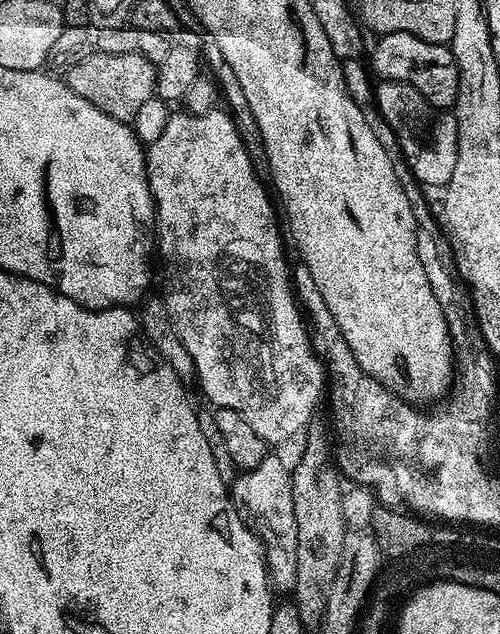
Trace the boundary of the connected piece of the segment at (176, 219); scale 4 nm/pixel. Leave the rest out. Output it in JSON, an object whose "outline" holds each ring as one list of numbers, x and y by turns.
{"outline":[[179,109,168,117,164,132,146,148,147,184,151,187,151,198,155,200,155,219,159,223,159,255,164,259,163,271,167,274,167,295,165,306,167,315,175,327,177,337,189,349,193,357,195,379,203,390,206,401,212,408,237,409,257,429,257,433,268,445,278,445,287,437,304,430,316,414,315,406,319,398,325,395,325,368,322,359,311,346,308,324,304,312,293,294,293,283,289,278,289,263,283,260,283,243,279,240,279,227,275,224,275,211,271,208,272,196,262,187,260,176,256,175,251,164,251,155,245,149,241,137,235,128,234,118,226,110,216,109,204,115,192,115]]}

